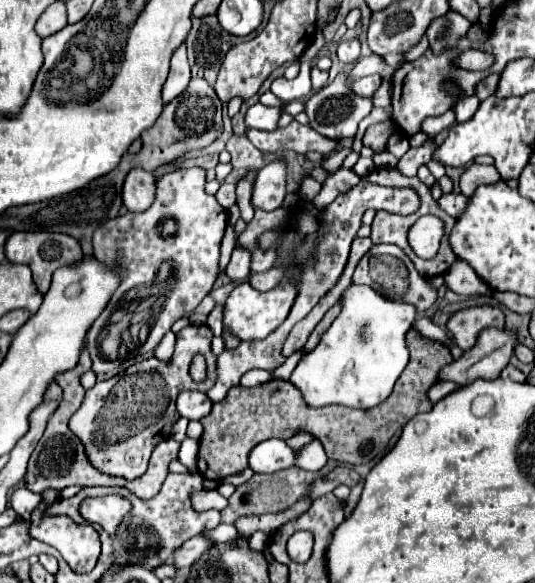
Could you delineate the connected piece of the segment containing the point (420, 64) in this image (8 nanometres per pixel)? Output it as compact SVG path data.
M427 49L417 61L413 63L403 63L391 77L391 85L393 85L393 121L395 125L401 129L401 133L407 133L407 137L415 135L421 131L421 125L427 117L437 117L443 115L445 111L449 111L455 103L455 99L445 91L445 83L447 77L443 77L445 73L445 59L449 57L449 49L441 51L439 55L435 55L431 49Z

